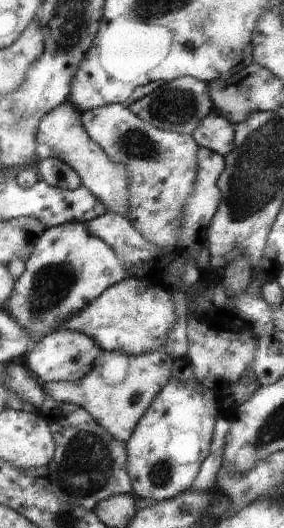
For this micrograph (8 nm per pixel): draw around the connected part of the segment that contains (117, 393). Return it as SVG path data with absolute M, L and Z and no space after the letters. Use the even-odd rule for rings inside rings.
M102 350L100 356L91 368L91 372L79 383L75 382L51 382L43 384L42 388L46 395L59 400L72 402L87 409L95 420L99 422L116 440L127 444L135 432L136 424L143 418L144 412L150 408L159 392L172 379L171 368L175 363L174 358L168 352L152 351L142 355L128 355L128 366L124 370L124 378L118 384L106 384L100 376L100 370L104 364L103 358L116 358L120 354L116 351Z

